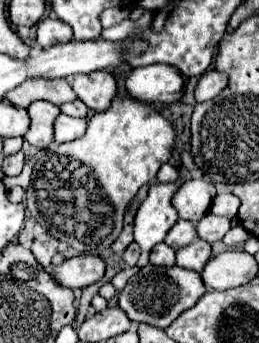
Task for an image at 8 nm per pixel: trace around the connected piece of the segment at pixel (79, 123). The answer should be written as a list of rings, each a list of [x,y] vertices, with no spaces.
[[[58,115],[56,123],[54,123],[54,139],[56,139],[56,143],[66,143],[66,141],[78,139],[84,135],[86,127],[88,127],[88,119]]]

